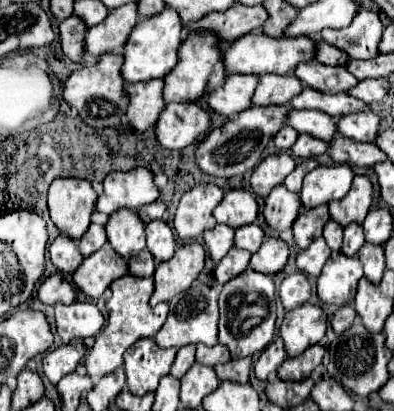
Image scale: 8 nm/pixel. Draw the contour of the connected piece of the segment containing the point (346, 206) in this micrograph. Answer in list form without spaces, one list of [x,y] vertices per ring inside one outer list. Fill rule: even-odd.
[[[356,176],[350,194],[338,202],[330,202],[330,218],[340,226],[348,226],[350,222],[362,224],[368,210],[372,206],[372,184],[366,176]]]

